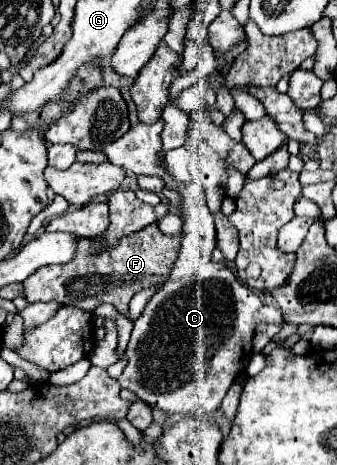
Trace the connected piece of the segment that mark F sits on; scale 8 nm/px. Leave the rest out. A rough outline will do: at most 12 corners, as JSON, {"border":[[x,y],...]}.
{"border":[[157,224],[93,256],[79,240],[63,266],[23,280],[27,302],[127,316],[129,300],[161,286],[181,236]]}

